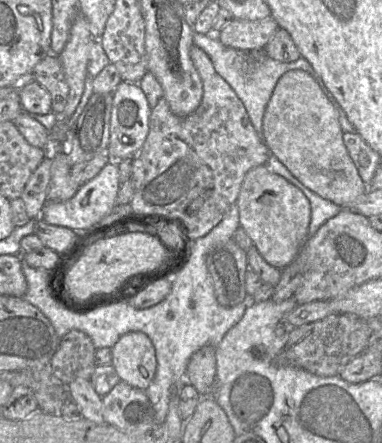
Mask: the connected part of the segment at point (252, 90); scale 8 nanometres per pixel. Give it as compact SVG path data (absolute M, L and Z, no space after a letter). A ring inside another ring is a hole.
M194 32L193 42L194 45L198 46L207 53L207 55L212 61L212 64L216 72L231 86L231 88L235 91L237 96L243 102L255 130L263 140L264 140L263 116L267 103L273 93L273 90L279 78L285 72L293 69L301 69L303 71L308 72L311 76L313 76L315 80L318 82L318 84L321 86L323 91L330 97L335 108L337 109L339 114L340 126L343 132L355 131L353 125L350 124L349 120L347 119L345 112L341 109L338 103L331 97L322 79L314 71L312 65L305 58L299 57L296 61L283 63L267 57L263 52L263 49L252 51L241 51L233 49L224 46L219 41L214 32L210 32L208 34Z

